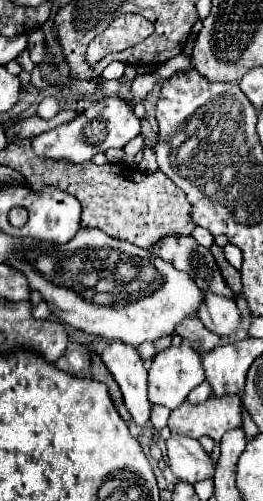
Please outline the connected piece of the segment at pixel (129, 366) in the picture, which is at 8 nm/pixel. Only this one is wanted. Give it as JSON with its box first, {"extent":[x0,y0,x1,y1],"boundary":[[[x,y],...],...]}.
{"extent":[100,341,152,425],"boundary":[[[114,341],[100,353],[104,365],[114,375],[124,395],[124,405],[138,425],[150,421],[152,403],[148,399],[148,371],[142,367],[142,359],[134,347]]]}

